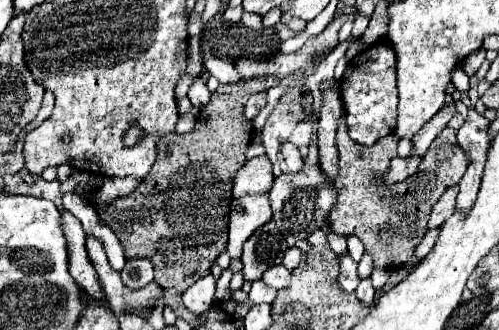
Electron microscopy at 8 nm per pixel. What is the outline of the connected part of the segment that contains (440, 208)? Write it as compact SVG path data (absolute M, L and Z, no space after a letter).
M453 186L453 188L449 188L441 194L437 204L433 206L433 212L431 212L431 218L429 218L429 228L443 226L443 222L453 214L457 192L459 192L459 186Z

